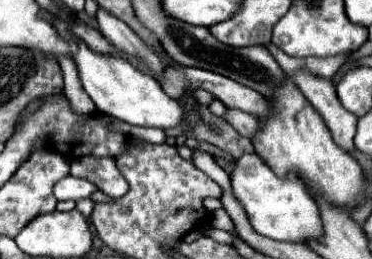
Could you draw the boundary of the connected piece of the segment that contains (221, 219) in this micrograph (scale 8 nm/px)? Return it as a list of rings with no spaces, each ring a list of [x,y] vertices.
[[[223,208],[215,210],[211,216],[213,216],[213,218],[211,218],[211,226],[213,226],[213,228],[221,228],[221,230],[227,230],[227,232],[235,232],[233,222],[231,222],[229,214],[227,214]]]

